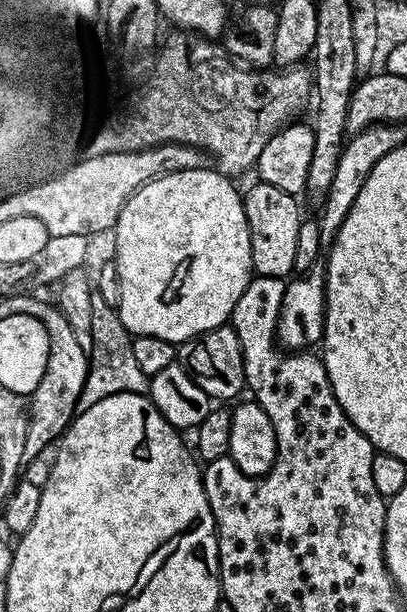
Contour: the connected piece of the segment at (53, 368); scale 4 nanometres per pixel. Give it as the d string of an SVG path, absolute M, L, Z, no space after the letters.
M71 330L62 332L52 332L49 336L49 364L45 364L45 376L41 376L41 384L37 384L37 388L29 396L31 402L31 414L27 418L27 439L25 440L25 452L23 453L24 463L33 460L33 456L37 456L42 450L46 450L62 435L67 429L67 425L71 423L71 419L75 417L77 411L75 405L81 396L81 388L85 388L86 369L81 368L81 344L77 341L77 335Z

